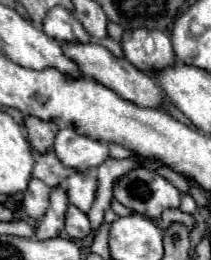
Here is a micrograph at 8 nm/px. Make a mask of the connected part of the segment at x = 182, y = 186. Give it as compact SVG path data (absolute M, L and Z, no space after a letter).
M152 166L152 170L156 170L156 172L160 172L164 178L168 178L180 192L184 192L184 194L188 194L188 190L190 190L190 184L188 184L188 180L186 178L182 178L180 174L176 174L174 170L168 170L168 168L164 168L164 166Z

